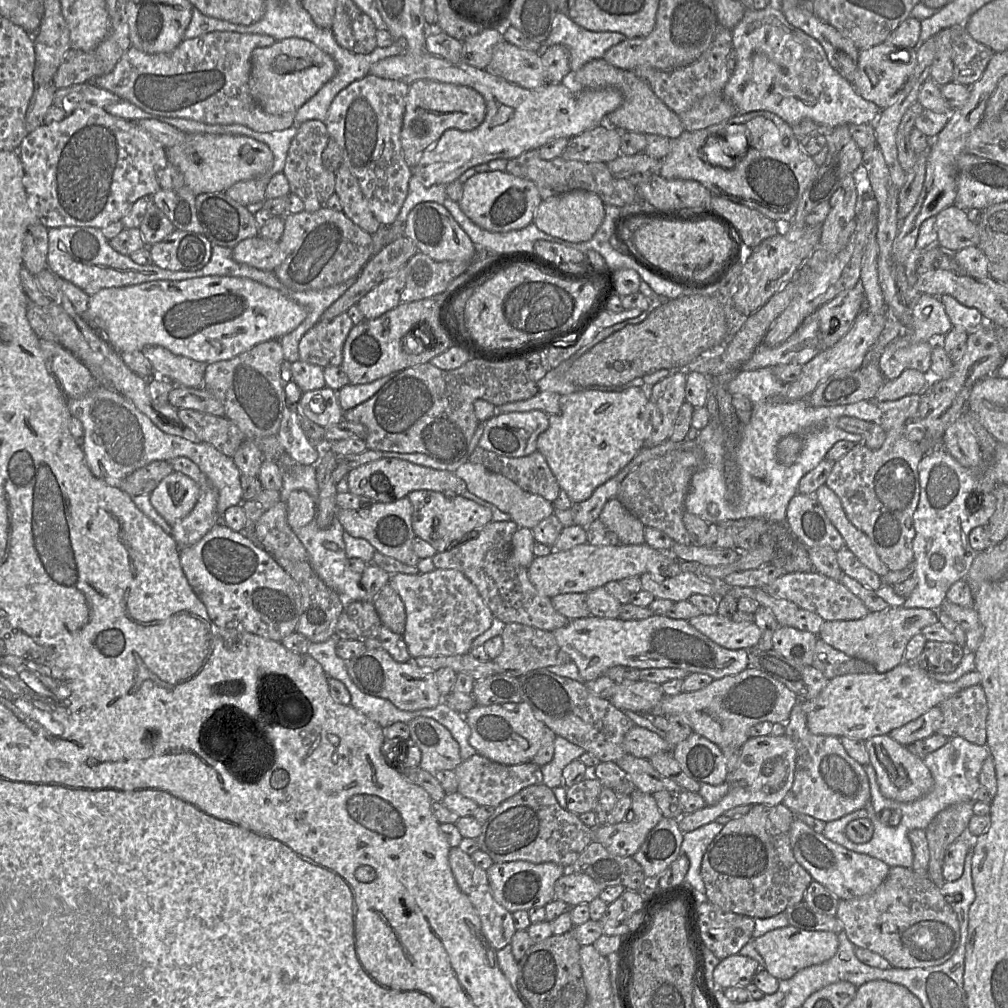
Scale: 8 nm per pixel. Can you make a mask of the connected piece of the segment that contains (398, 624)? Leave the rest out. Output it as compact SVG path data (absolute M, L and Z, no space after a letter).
M390 581L379 591L373 604L382 624L403 636L406 626L405 606Z

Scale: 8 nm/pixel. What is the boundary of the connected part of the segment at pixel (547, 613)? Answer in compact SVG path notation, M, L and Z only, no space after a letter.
M512 521L489 522L466 540L433 557L436 569L455 569L463 573L477 588L493 616L500 621L520 623L553 632L565 626L569 619L552 605L551 598L541 595L528 578L527 569L510 565L512 537L519 527Z

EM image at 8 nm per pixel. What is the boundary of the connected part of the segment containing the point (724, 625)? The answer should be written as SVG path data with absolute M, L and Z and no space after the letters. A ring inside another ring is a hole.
M701 614L688 620L716 644L731 650L751 649L761 638L761 630L752 622L735 622L717 614Z

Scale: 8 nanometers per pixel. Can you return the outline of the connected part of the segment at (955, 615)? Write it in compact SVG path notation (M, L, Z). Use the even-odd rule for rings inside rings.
M945 599L938 609L958 623L965 633L966 649L975 652L983 637L983 626L977 611L949 602Z

